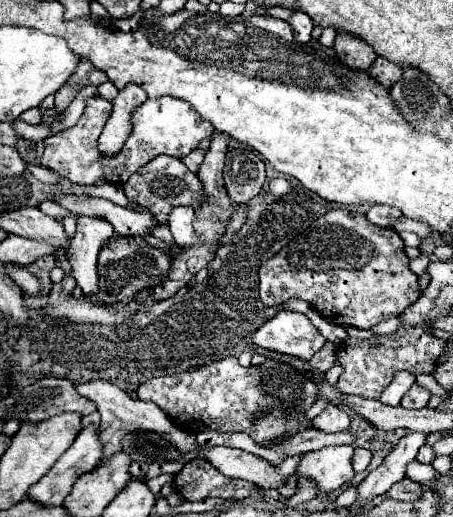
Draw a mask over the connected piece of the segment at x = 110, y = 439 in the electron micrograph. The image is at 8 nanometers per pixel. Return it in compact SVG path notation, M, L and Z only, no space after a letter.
M91 380L91 382L73 382L73 386L77 388L77 392L81 394L81 396L85 396L85 398L89 398L91 402L95 402L97 404L97 410L99 410L99 414L101 414L101 422L103 422L103 426L101 426L101 442L103 442L103 458L101 458L101 462L105 460L105 458L109 458L111 454L115 454L115 452L119 452L122 449L122 439L131 432L136 432L137 430L149 430L149 432L157 432L157 434L161 434L165 440L169 440L171 444L175 444L179 450L183 450L183 452L189 452L189 450L197 450L197 444L195 444L195 434L187 434L187 432L183 432L181 428L177 428L177 426L173 426L173 422L159 410L159 406L155 406L153 402L141 402L139 398L133 398L133 396L129 396L127 392L123 392L121 388L117 388L115 384L111 384L111 382L107 382L107 380Z

